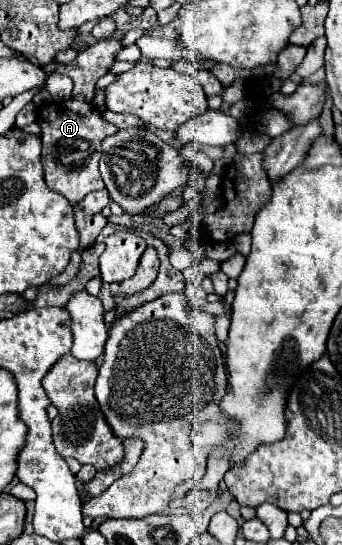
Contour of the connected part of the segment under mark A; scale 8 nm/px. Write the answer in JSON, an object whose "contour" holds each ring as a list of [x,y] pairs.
{"contour":[[[66,99],[66,101],[52,101],[38,109],[38,125],[40,125],[40,139],[42,139],[42,165],[44,165],[44,181],[46,185],[64,195],[70,205],[82,201],[90,191],[104,189],[100,179],[98,161],[100,161],[100,147],[102,141],[114,133],[118,127],[104,121],[102,113],[86,101]]]}

